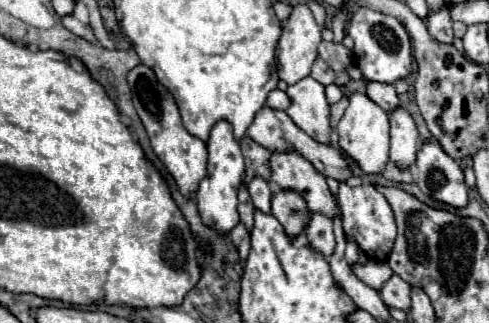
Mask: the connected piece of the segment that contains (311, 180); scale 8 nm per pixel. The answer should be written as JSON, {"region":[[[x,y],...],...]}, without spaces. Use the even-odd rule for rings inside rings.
{"region":[[[273,152],[269,168],[271,182],[285,190],[297,190],[307,200],[311,212],[323,212],[329,218],[339,214],[339,208],[325,184],[325,176],[319,174],[319,170],[315,170],[315,166],[311,166],[311,162],[307,162],[299,152]]]}

